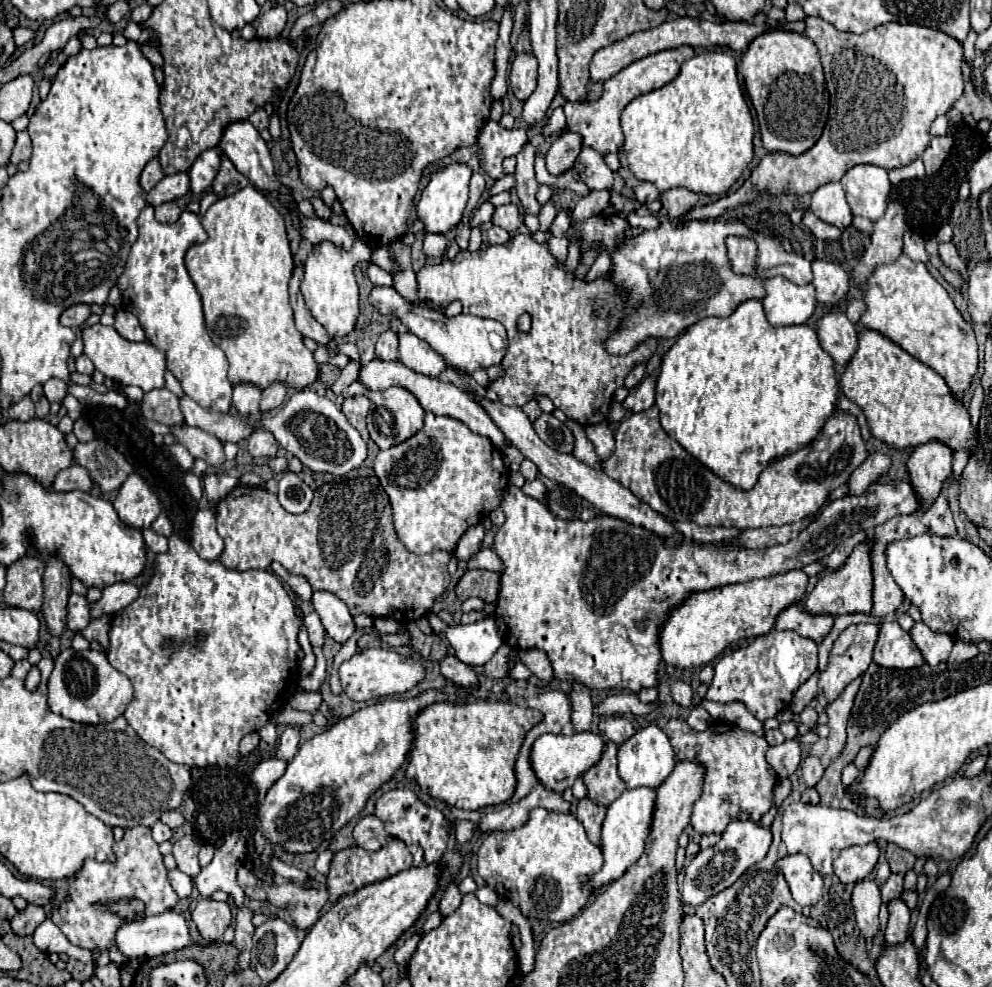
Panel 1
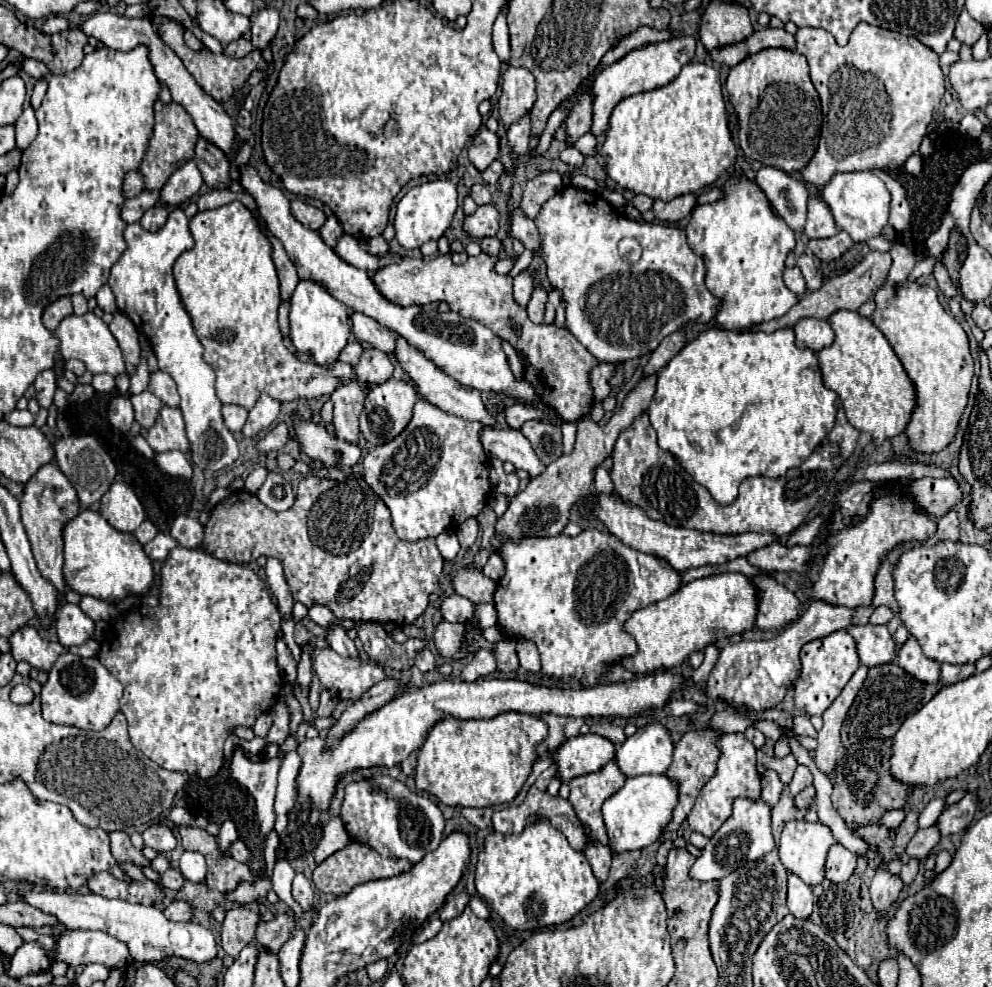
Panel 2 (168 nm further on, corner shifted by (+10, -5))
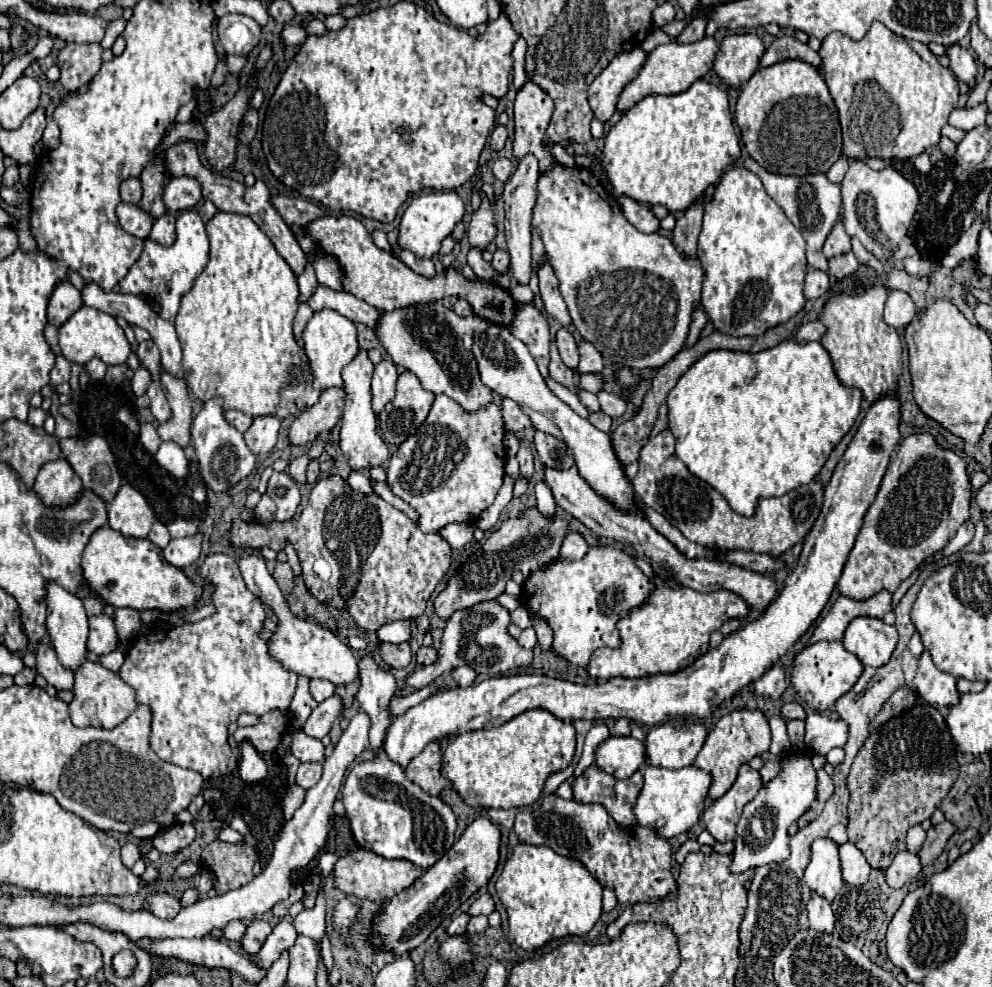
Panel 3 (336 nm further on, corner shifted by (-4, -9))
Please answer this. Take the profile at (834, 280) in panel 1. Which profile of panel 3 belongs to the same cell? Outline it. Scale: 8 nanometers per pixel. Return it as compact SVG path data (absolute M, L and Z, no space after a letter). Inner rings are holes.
M752 158L744 160L744 168L748 168L750 172L754 172L754 174L760 176L760 180L762 180L764 190L768 192L768 196L786 212L786 216L790 218L790 222L804 236L808 264L812 268L826 270L826 258L822 256L822 246L824 246L824 240L828 238L828 232L834 228L836 220L840 218L840 206L842 206L840 184L830 182L826 178L826 174L808 174L808 176L802 176L802 178L772 174L772 172L760 168Z

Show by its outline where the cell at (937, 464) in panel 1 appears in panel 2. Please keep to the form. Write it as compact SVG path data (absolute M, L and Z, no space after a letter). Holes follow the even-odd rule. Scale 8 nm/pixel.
M894 244L894 264L884 284L872 296L876 308L870 320L886 336L916 386L918 404L906 428L908 442L914 452L932 454L944 450L954 440L958 420L968 402L974 362L964 328L954 316L944 312L936 290L908 280L914 264L914 254L906 246Z

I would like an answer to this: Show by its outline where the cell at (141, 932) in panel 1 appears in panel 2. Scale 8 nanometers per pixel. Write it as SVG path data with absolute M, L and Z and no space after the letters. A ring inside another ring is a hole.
M70 930L56 940L56 960L64 960L68 966L100 962L106 966L116 966L126 970L132 960L126 952L126 944L106 936L106 932L82 932Z

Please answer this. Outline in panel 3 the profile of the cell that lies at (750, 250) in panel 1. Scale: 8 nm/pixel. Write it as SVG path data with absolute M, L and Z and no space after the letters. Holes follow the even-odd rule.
M738 166L728 168L714 192L712 202L704 206L704 224L698 238L698 260L704 268L702 306L714 328L728 336L760 336L766 330L788 322L804 308L802 284L806 276L806 242L788 220L784 210L766 194L762 180Z

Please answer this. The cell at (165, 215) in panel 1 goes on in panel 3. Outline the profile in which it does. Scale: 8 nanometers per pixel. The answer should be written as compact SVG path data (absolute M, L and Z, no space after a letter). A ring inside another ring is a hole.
M164 214L164 216L160 216L156 222L154 222L154 226L152 226L152 232L150 232L150 240L152 242L158 242L158 244L162 244L162 246L172 246L174 244L174 240L176 240L176 226L174 226L174 222L176 222L176 218L174 218L174 214Z

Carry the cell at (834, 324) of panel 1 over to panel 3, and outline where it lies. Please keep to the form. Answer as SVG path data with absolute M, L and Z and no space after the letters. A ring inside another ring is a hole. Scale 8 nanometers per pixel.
M814 320L814 322L804 322L804 324L796 330L794 340L796 340L798 344L806 344L806 342L812 342L812 340L820 340L820 336L822 336L824 332L826 332L826 328L824 328L822 322L818 322L818 320Z

